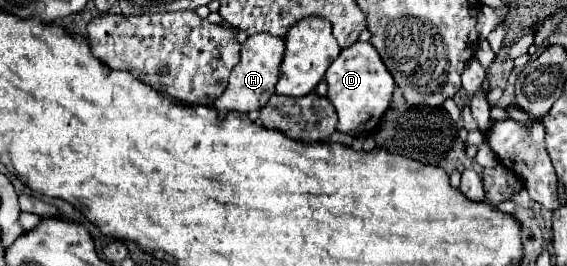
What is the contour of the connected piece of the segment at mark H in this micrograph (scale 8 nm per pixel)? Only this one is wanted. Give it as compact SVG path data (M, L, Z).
M255 33L255 35L247 37L245 43L241 43L241 59L229 75L229 85L227 85L225 93L221 97L217 97L213 103L213 107L217 109L221 119L227 115L227 111L249 113L249 111L257 111L267 105L269 97L275 93L279 63L281 63L283 51L285 51L283 47L285 47L283 39L275 37L271 33Z

